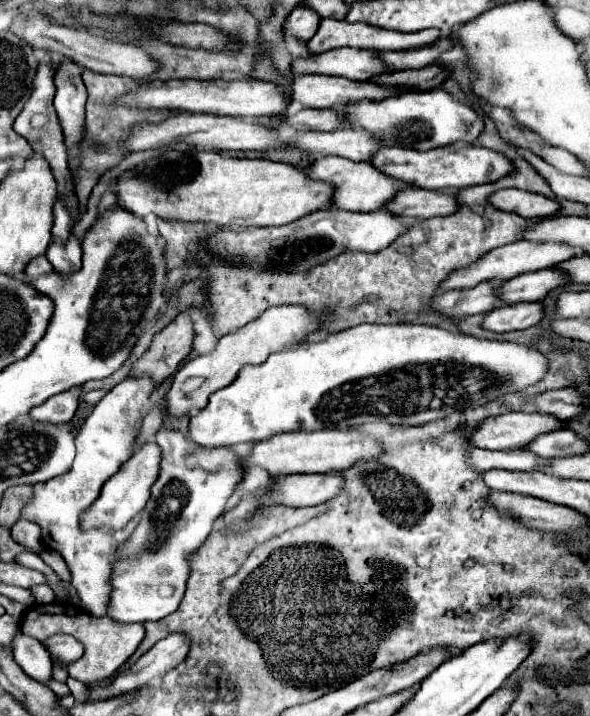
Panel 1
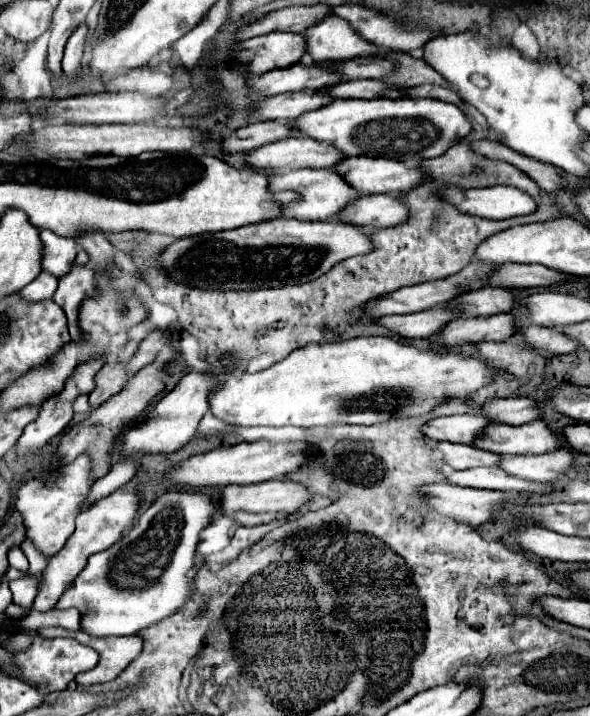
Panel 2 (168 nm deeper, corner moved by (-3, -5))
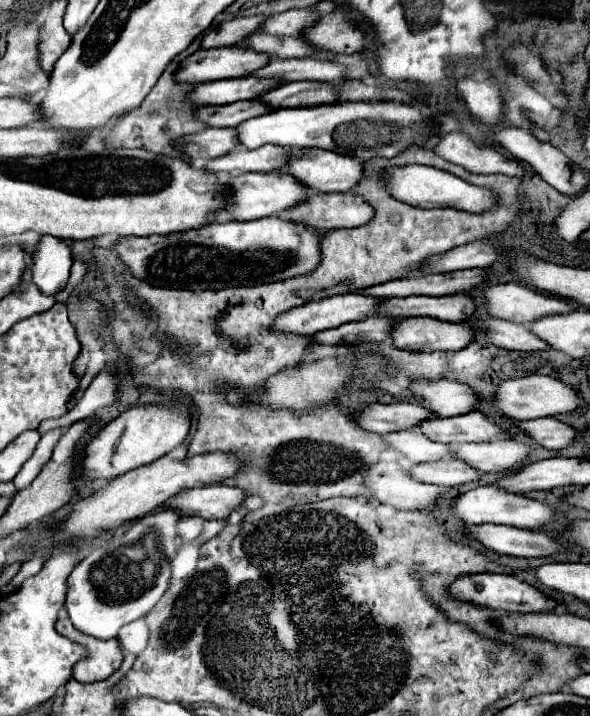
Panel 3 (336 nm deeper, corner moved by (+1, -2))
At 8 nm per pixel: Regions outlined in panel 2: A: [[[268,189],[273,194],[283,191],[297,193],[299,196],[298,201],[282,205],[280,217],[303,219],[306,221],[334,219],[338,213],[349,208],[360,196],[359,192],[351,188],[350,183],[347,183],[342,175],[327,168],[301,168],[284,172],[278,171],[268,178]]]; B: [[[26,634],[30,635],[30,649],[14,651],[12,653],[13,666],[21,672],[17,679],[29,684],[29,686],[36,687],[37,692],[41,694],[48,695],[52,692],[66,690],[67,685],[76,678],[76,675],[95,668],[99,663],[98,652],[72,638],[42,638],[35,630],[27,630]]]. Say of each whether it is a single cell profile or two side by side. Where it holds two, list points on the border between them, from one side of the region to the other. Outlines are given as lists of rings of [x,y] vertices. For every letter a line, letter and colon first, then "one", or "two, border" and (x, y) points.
A: one
B: one

